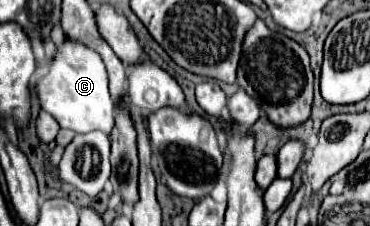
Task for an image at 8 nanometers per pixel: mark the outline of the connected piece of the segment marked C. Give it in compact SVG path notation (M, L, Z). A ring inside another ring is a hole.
M64 38L54 58L50 60L48 74L36 80L34 90L40 100L40 108L48 112L60 124L60 128L68 128L78 134L92 130L110 134L114 126L114 102L110 98L104 62L96 50L90 50L72 38Z

